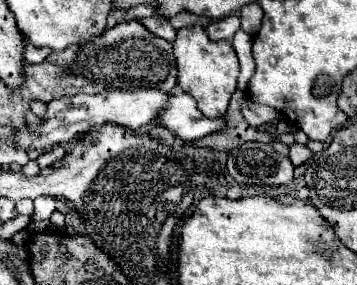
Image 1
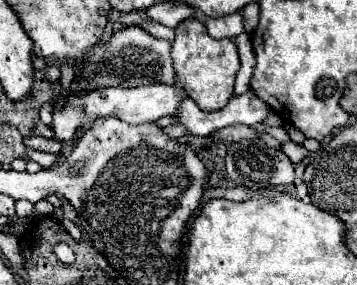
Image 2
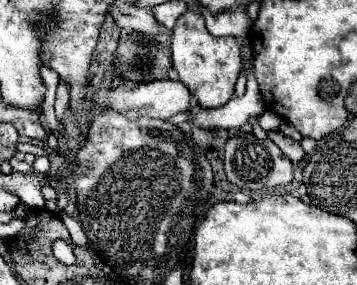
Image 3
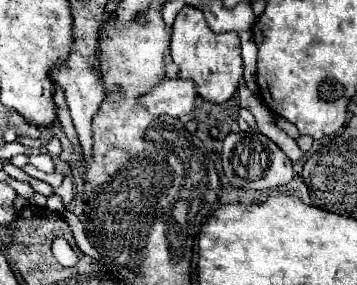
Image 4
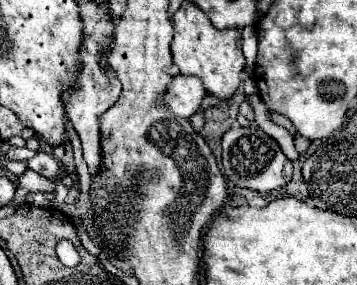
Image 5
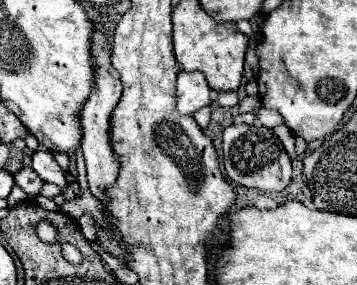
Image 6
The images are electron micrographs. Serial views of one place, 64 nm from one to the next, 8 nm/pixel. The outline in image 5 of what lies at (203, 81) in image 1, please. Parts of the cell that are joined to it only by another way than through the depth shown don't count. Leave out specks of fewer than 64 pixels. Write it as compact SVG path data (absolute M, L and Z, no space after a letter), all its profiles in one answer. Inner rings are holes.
M184 2L172 18L174 40L172 56L182 76L200 76L204 90L216 98L230 98L240 86L240 72L244 70L242 36L240 30L216 30L206 14L192 2Z

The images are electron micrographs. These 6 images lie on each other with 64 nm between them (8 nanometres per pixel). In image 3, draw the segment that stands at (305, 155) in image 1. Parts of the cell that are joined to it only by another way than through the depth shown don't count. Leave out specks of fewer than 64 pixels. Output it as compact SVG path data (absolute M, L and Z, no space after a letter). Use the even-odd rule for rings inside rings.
M268 132L270 134L270 138L272 138L272 142L276 142L276 146L294 162L294 164L298 164L302 158L304 158L304 148L298 144L298 142L294 142L292 138L288 138L288 136L284 136L284 134L278 134L278 132Z

